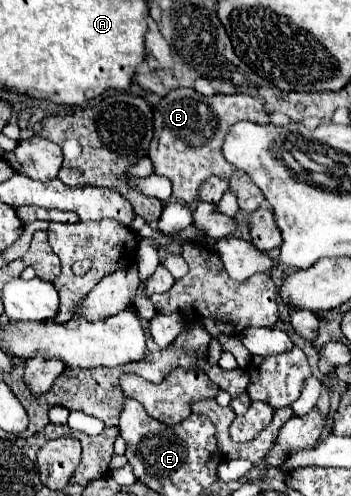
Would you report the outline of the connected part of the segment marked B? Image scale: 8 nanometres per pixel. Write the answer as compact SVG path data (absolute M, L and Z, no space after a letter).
M180 88L160 100L160 104L154 108L154 138L150 142L148 154L154 162L154 172L166 176L172 182L172 198L176 202L188 206L198 202L200 182L208 180L210 176L226 176L230 178L230 190L238 194L238 204L244 212L252 212L262 206L266 198L260 194L260 188L248 178L248 174L244 174L244 170L236 170L236 166L228 164L228 160L220 156L220 146L228 130L240 120L270 124L264 104L244 94L200 96L196 90Z

